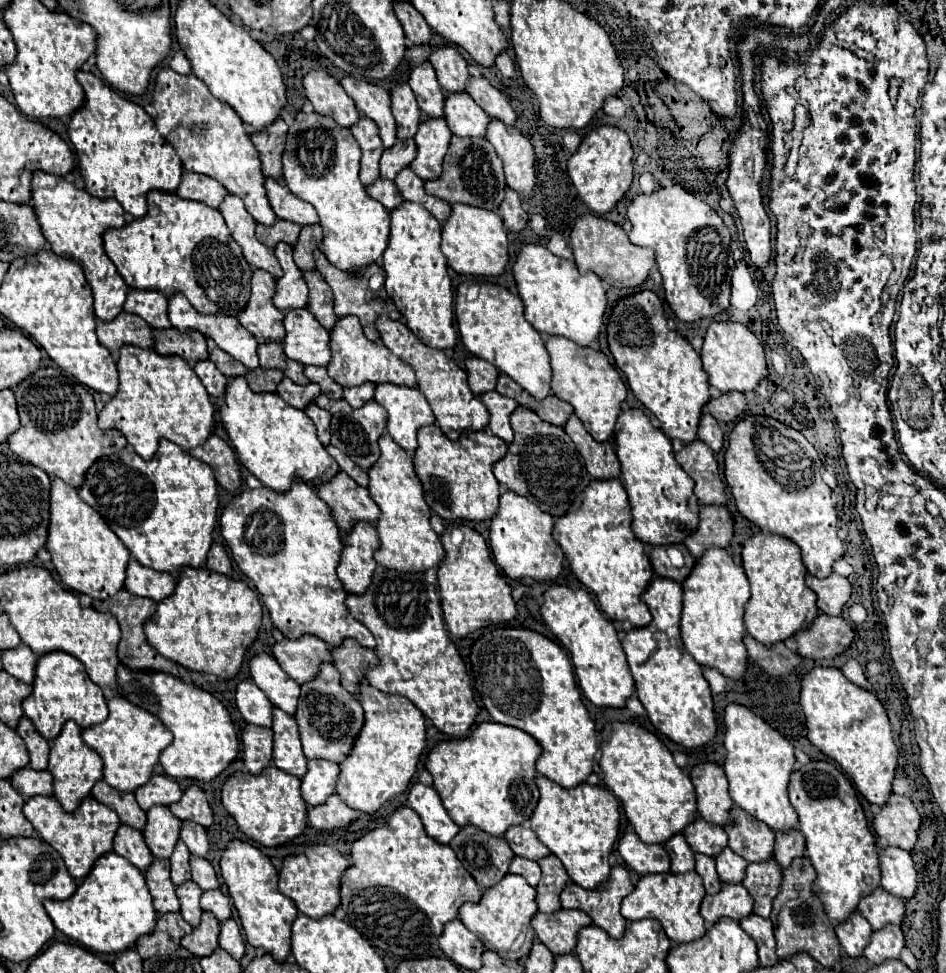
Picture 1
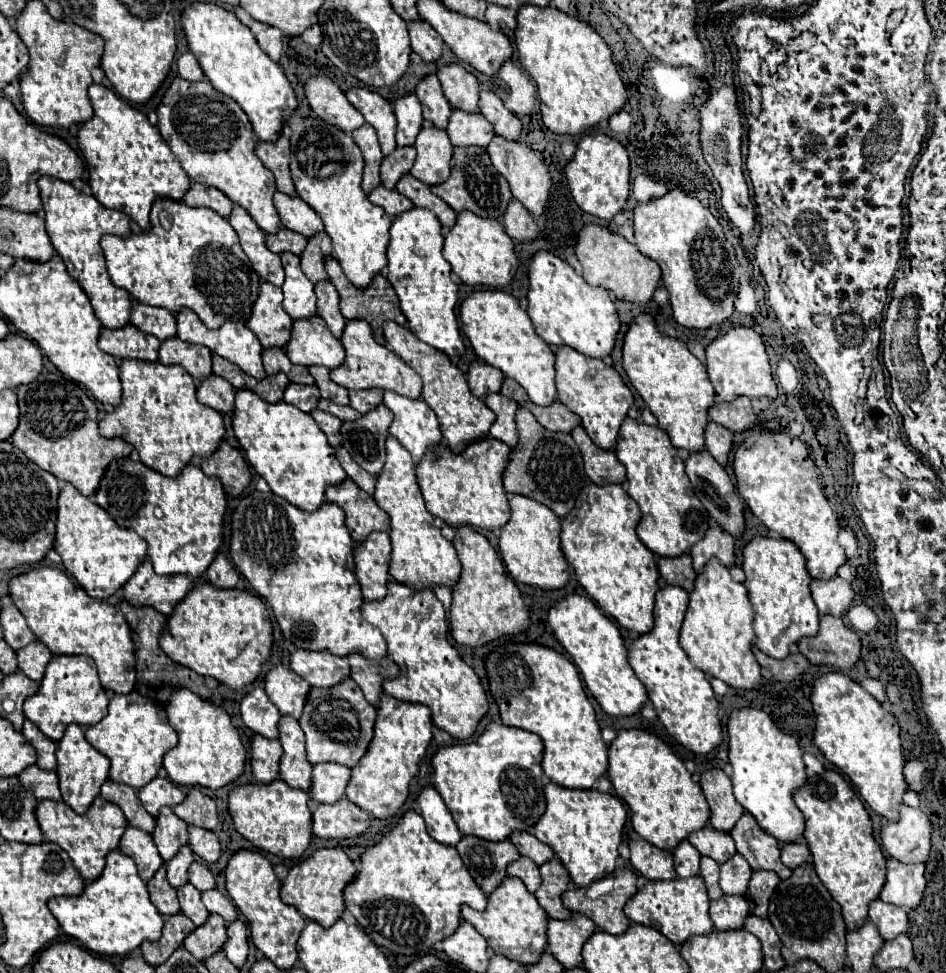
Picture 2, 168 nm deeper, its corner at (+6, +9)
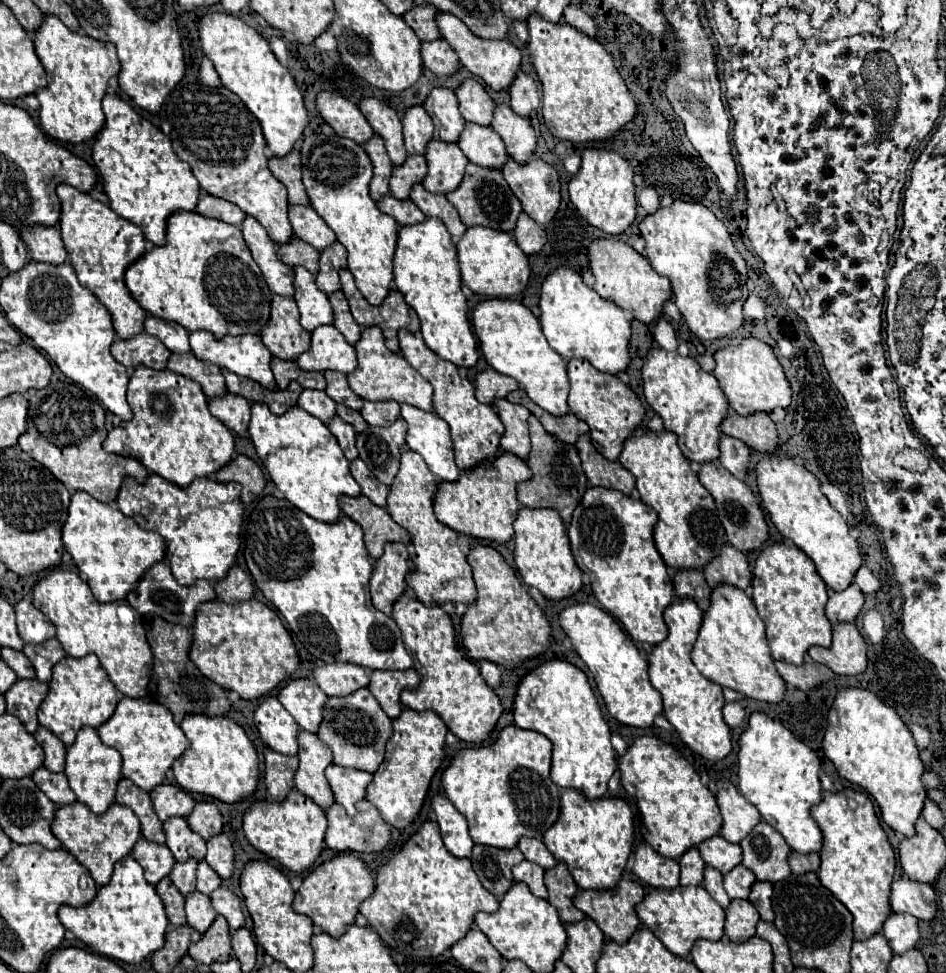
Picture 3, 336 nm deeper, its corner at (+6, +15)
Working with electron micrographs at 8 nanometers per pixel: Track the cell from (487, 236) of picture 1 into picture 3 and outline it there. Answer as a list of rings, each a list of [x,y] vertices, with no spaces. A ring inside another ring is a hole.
[[[473,225],[455,243],[461,267],[461,281],[477,295],[485,297],[513,297],[521,293],[529,281],[527,255],[517,247],[513,237],[505,231]]]

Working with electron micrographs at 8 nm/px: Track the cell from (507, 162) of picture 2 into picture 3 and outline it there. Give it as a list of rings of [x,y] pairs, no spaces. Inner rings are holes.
[[[509,155],[507,157],[507,163],[503,165],[503,175],[511,187],[511,191],[515,193],[515,197],[521,201],[523,205],[523,211],[529,213],[529,217],[533,217],[539,225],[545,225],[549,223],[557,209],[559,209],[559,201],[561,201],[561,193],[559,193],[559,177],[557,177],[557,171],[545,163],[543,159],[531,155],[525,163],[519,163]]]

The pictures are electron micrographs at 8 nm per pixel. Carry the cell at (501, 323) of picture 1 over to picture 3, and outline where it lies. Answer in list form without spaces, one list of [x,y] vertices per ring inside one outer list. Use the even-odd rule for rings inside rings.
[[[483,299],[475,305],[471,323],[479,339],[479,349],[493,369],[517,379],[529,399],[533,399],[541,409],[553,415],[569,413],[569,379],[565,359],[549,347],[537,317],[523,303],[515,299]]]

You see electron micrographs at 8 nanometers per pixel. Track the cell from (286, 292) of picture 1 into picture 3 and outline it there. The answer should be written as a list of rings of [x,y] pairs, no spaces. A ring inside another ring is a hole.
[[[297,265],[293,271],[295,271],[295,279],[293,279],[295,295],[293,295],[293,299],[299,305],[301,325],[307,331],[313,331],[317,325],[329,325],[333,321],[333,313],[331,313],[333,309],[327,301],[327,295],[317,289],[313,275],[307,273],[305,267]]]

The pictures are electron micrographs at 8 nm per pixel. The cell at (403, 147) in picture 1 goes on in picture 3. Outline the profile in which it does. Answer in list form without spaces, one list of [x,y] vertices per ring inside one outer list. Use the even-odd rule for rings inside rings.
[[[415,153],[415,155],[407,155],[403,165],[395,165],[391,179],[389,179],[389,187],[391,187],[391,195],[397,199],[407,199],[409,197],[409,189],[413,187],[413,183],[421,183],[425,177],[425,157]]]

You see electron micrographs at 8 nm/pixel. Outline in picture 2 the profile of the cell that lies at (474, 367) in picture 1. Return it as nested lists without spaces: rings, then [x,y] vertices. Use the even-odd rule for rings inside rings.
[[[473,363],[469,367],[469,373],[467,373],[471,393],[475,397],[481,397],[481,399],[489,393],[501,391],[503,379],[505,379],[505,375],[499,369],[487,365],[487,363]]]

